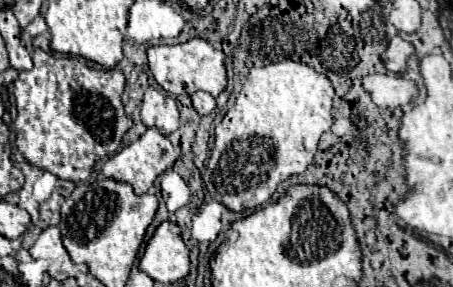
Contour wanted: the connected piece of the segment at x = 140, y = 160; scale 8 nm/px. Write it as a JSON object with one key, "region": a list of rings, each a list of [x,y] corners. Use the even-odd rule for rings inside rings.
{"region":[[[148,129],[138,141],[134,141],[132,145],[124,147],[120,153],[116,153],[114,157],[110,157],[104,165],[102,165],[102,175],[104,177],[110,177],[110,179],[116,179],[116,181],[126,181],[134,187],[134,191],[138,195],[146,193],[156,177],[160,173],[164,173],[166,169],[170,169],[174,165],[174,161],[182,155],[182,151],[170,143],[170,139],[162,133],[158,133],[158,129]]]}

